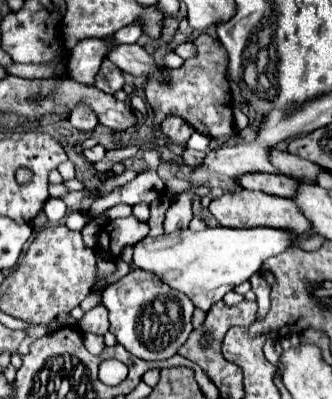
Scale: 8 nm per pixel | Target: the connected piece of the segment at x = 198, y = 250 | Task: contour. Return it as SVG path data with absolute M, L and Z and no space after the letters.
M206 228L202 232L182 230L172 234L162 234L158 238L144 238L134 246L132 264L140 270L160 276L170 288L186 294L192 304L200 310L210 310L212 304L220 302L226 292L234 290L238 284L246 282L262 264L284 252L292 236L286 230L276 228Z

